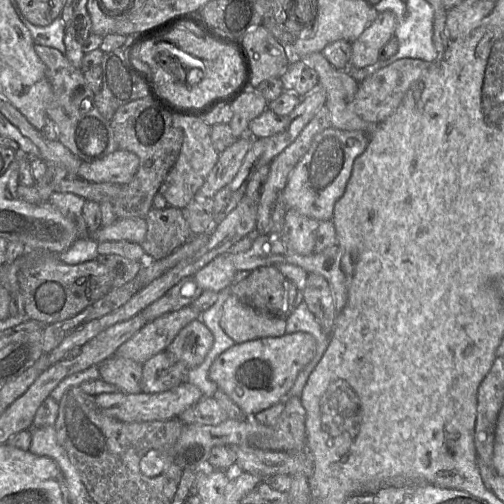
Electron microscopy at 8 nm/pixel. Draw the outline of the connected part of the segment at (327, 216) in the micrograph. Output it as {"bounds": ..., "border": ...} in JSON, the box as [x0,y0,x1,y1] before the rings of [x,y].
{"bounds":[283,127,370,222],"border":[[[333,127],[318,134],[290,174],[283,193],[287,210],[293,209],[319,222],[332,220],[334,206],[345,192],[354,160],[365,151],[369,140],[370,137],[361,131]]]}

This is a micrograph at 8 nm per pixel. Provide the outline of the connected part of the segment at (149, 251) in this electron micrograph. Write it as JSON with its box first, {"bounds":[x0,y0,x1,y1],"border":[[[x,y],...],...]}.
{"bounds":[141,207,192,260],"border":[[[152,207],[146,216],[147,233],[141,246],[147,260],[164,259],[192,237],[185,210]]]}

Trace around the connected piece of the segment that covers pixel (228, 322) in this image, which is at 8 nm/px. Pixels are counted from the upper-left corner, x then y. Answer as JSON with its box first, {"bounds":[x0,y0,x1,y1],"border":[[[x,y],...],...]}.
{"bounds":[220,292,287,344],"border":[[[231,292],[225,301],[220,326],[237,344],[268,337],[281,337],[286,333],[287,321],[241,302]]]}

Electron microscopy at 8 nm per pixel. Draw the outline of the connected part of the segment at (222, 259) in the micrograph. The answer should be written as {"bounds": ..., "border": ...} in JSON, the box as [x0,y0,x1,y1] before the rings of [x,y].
{"bounds":[194,252,237,292],"border":[[[227,252],[217,256],[198,273],[194,278],[198,285],[205,290],[220,292],[231,286],[237,270],[232,261],[232,253]]]}

